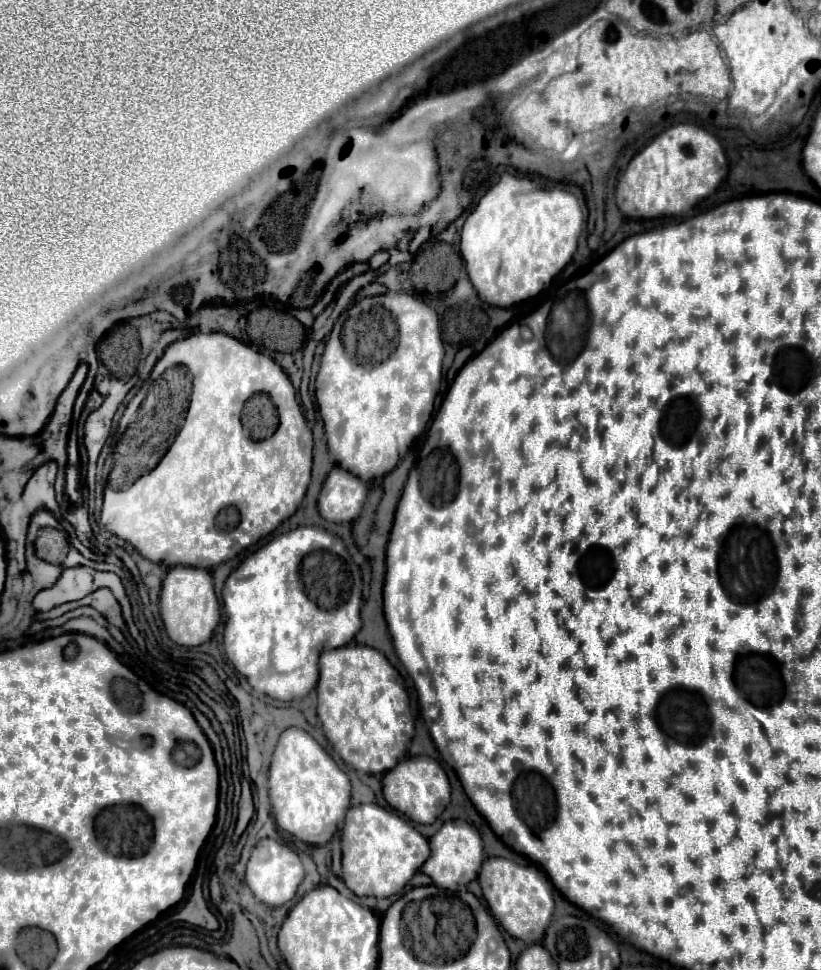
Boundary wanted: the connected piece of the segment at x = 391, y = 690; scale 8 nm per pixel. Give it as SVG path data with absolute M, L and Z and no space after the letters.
M342 646L320 654L318 718L336 754L358 772L388 772L406 754L414 734L402 676L386 656L368 646Z

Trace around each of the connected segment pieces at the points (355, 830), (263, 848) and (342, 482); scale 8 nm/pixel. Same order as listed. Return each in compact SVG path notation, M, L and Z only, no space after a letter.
M360 804L348 810L342 828L342 878L356 896L388 898L400 892L428 856L428 840L398 814L384 810L378 804Z
M264 838L254 846L246 868L246 884L260 902L268 906L284 906L294 898L302 878L304 878L302 860L290 846L276 842L272 838Z
M334 468L320 492L318 512L328 522L352 522L364 506L366 484L342 468Z

